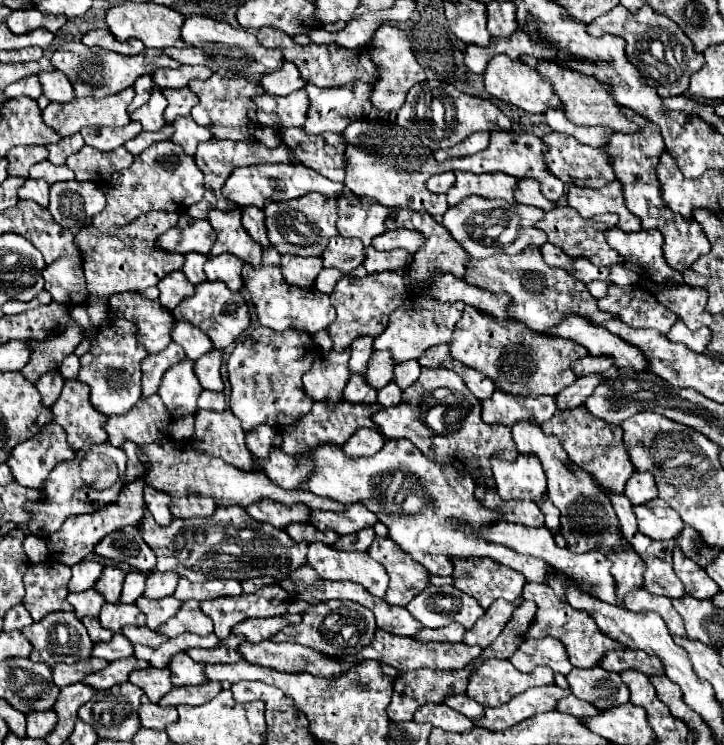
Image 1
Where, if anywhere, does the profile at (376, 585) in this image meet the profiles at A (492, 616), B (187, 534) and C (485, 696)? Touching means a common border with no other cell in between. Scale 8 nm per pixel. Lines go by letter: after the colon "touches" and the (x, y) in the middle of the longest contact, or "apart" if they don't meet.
A: apart
B: touches (307, 553)
C: apart

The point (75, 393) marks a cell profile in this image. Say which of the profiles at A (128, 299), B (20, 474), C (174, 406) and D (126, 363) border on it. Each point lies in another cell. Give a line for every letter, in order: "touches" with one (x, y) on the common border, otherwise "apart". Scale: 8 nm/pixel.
A: apart
B: touches (66, 435)
C: apart
D: touches (90, 399)

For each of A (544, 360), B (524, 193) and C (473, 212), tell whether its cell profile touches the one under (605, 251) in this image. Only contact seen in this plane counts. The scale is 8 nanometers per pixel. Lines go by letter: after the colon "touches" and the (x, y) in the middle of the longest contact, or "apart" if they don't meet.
A: apart
B: touches (551, 207)
C: touches (539, 228)

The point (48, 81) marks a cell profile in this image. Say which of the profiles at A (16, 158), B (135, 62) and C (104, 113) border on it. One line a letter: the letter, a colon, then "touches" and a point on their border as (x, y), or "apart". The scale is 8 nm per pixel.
A: apart
B: touches (68, 80)
C: touches (62, 101)

